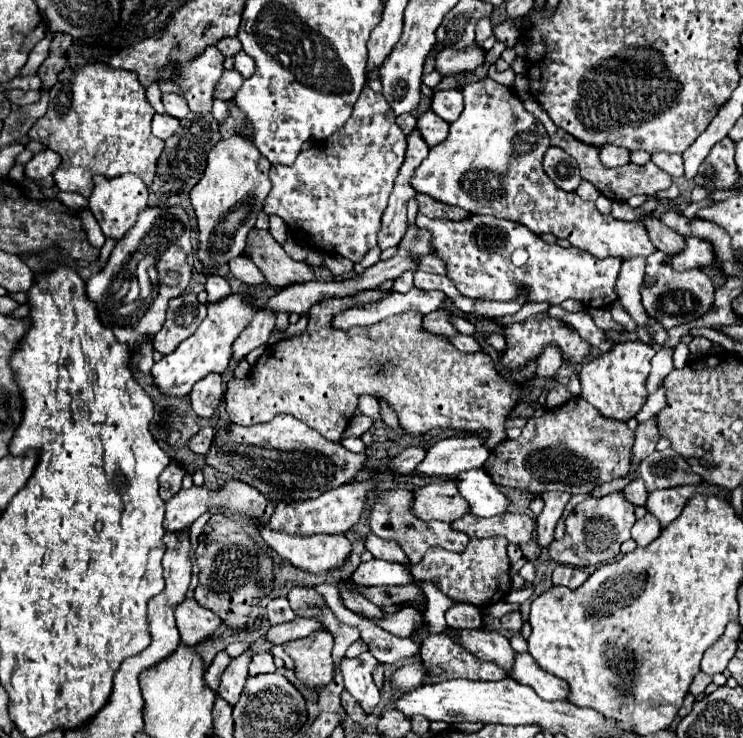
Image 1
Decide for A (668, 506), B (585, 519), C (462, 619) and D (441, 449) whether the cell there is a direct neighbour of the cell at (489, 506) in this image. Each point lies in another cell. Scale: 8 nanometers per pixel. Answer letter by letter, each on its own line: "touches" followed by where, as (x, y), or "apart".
A: apart
B: apart
C: apart
D: touches (468, 469)

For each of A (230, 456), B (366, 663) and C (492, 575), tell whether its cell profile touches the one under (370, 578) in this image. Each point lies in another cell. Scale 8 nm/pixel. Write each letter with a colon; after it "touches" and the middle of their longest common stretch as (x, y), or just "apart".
A: apart
B: apart
C: touches (411, 573)

